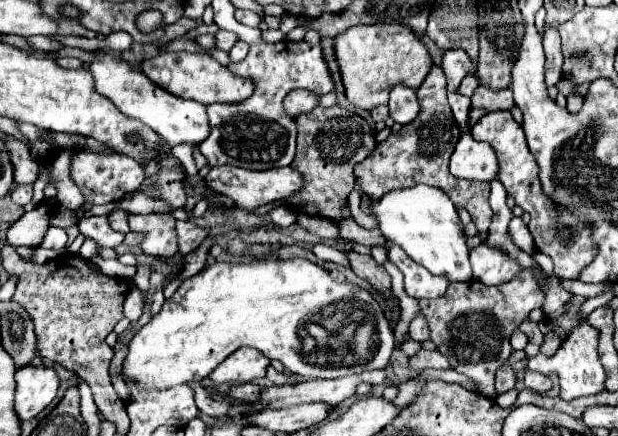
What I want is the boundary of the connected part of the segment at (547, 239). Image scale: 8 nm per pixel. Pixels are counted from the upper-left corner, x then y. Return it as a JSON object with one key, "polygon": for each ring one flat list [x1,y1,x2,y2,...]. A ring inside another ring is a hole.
{"polygon":[[489,112,471,128,471,134,475,140,491,144,493,150,497,152,499,180,507,188,507,194,511,194,515,202,525,212,531,214,531,222,527,224,527,228,533,236,535,250,541,254,547,254,553,260,555,274,559,278,579,280,581,270,589,264,589,260,597,256,597,246,593,246,593,238,591,238,591,226,589,222,577,220,577,216,571,210,555,206,545,196,539,182,539,166,527,148,523,128,513,120,511,112]]}

